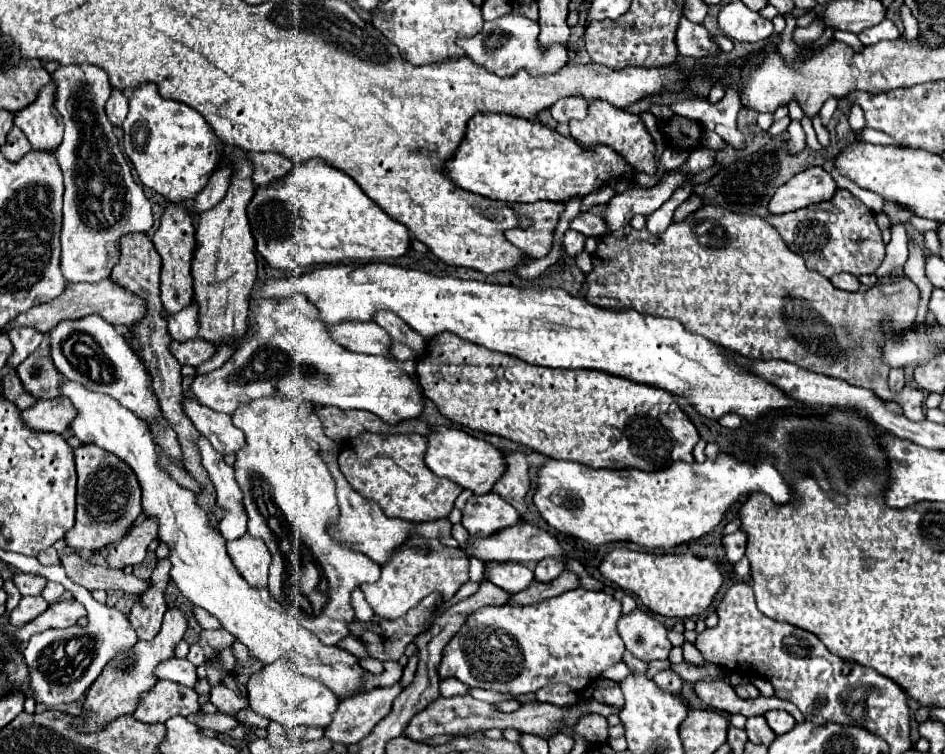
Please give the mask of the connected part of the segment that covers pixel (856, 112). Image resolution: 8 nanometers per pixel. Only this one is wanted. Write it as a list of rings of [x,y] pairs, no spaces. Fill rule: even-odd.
[[[858,104],[852,105],[850,107],[850,115],[848,115],[848,121],[850,127],[854,129],[854,131],[860,131],[860,129],[864,129],[866,127],[864,112],[860,109]]]

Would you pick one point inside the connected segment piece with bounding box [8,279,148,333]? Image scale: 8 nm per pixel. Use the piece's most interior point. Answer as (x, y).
(121, 307)

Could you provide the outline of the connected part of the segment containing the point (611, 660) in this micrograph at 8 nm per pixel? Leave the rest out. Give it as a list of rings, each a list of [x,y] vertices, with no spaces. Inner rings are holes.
[[[574,589],[526,607],[484,607],[474,611],[462,629],[444,647],[438,675],[456,677],[468,687],[480,687],[504,695],[536,693],[548,683],[566,683],[572,691],[584,691],[600,673],[622,659],[624,643],[618,635],[618,619],[622,617],[622,603],[604,591]]]

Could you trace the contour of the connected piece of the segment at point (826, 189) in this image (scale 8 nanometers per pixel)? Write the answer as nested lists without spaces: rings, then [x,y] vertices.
[[[808,167],[776,189],[768,203],[768,211],[776,215],[796,211],[824,199],[832,199],[836,189],[838,185],[830,173],[822,167]]]

